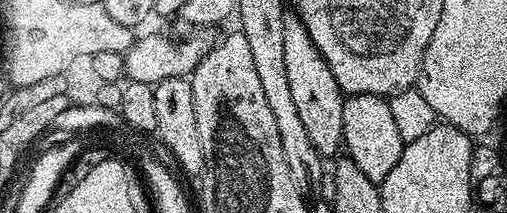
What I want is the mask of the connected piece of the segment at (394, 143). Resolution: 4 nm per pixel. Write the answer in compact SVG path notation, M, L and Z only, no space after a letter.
M350 94L343 102L343 143L346 156L350 157L369 180L381 183L397 167L397 159L401 159L404 143L397 131L396 120L393 119L390 103L386 97L377 95Z

